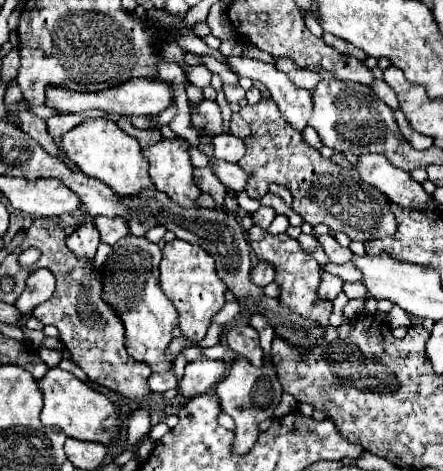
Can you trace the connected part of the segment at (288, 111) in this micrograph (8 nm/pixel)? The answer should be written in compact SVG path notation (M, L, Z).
M245 56L227 58L227 62L235 70L237 76L247 76L251 80L257 80L257 82L265 84L265 88L271 92L273 102L277 104L277 108L285 116L285 120L295 130L299 130L299 132L305 130L307 120L311 116L311 110L313 110L309 90L297 88L287 78L287 74L279 72L273 64L251 60L251 58L245 58Z

